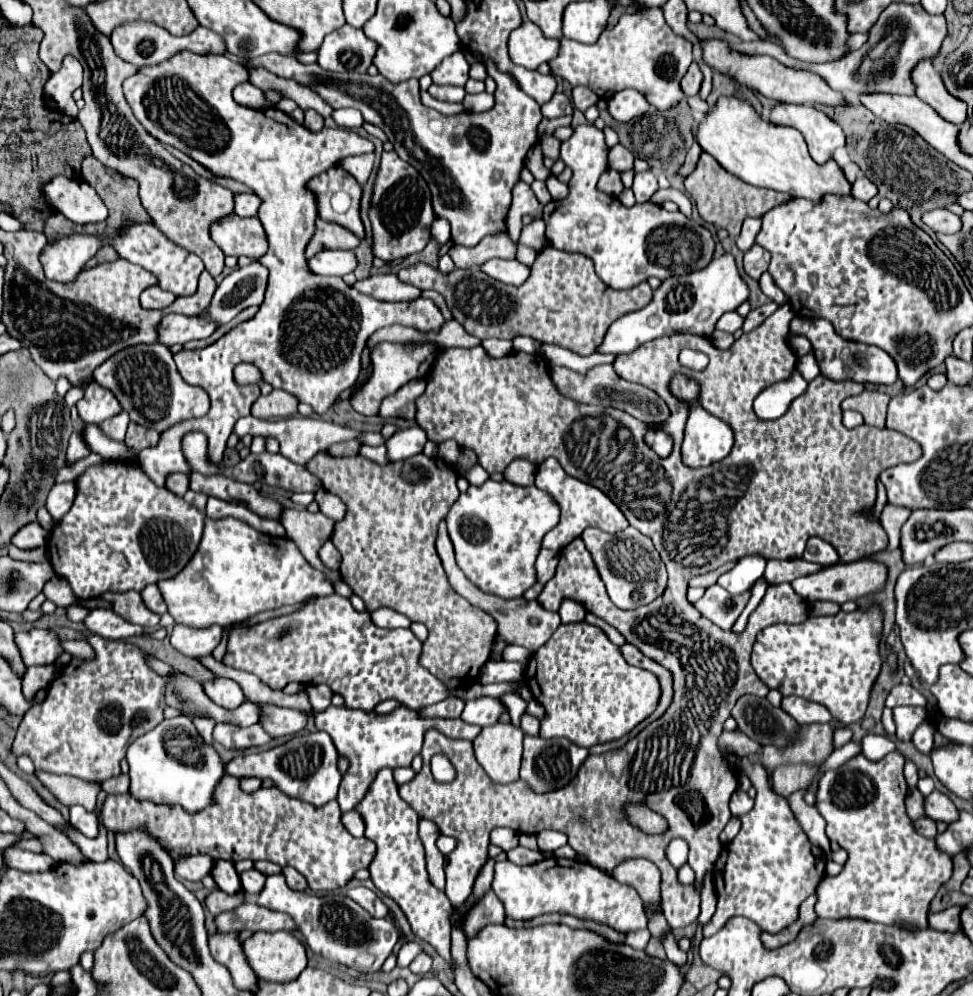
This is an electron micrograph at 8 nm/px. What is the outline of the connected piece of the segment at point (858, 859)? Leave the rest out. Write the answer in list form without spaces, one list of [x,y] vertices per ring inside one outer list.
[[[888,753],[880,761],[868,761],[864,755],[852,757],[836,771],[824,773],[816,791],[816,809],[826,819],[826,835],[840,843],[848,851],[848,861],[842,873],[824,875],[816,885],[816,913],[826,919],[840,917],[864,917],[868,921],[884,925],[910,925],[920,931],[928,929],[930,901],[936,897],[942,883],[952,875],[952,861],[940,853],[934,839],[926,839],[914,831],[912,819],[906,815],[906,781],[902,775],[902,753]]]

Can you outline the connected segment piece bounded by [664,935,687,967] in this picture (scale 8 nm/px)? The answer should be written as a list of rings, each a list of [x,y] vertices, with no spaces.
[[[668,935],[668,937],[664,939],[664,949],[666,949],[668,961],[676,963],[678,967],[683,967],[687,963],[687,953],[679,948],[678,943],[672,939],[672,935]]]

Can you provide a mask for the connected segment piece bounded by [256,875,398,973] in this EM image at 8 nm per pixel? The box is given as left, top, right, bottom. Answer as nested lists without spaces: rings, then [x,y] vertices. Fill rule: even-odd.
[[[270,875],[256,903],[272,911],[288,913],[314,953],[360,973],[380,971],[382,963],[388,959],[388,955],[392,955],[398,941],[398,931],[390,919],[372,917],[356,901],[340,893],[310,895],[306,891],[294,891],[286,885],[284,875]]]

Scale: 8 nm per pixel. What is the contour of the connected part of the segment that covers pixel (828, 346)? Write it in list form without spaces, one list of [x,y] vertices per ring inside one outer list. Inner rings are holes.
[[[796,317],[796,319],[792,319],[790,325],[792,325],[792,329],[796,329],[796,335],[804,335],[806,339],[810,339],[816,361],[818,361],[820,371],[822,371],[824,377],[834,379],[834,381],[850,379],[850,381],[858,381],[858,383],[868,381],[868,383],[884,383],[884,385],[890,385],[890,383],[894,383],[898,379],[896,363],[886,351],[882,351],[882,349],[878,349],[874,345],[864,345],[864,343],[854,343],[854,341],[842,339],[834,331],[830,321]]]

